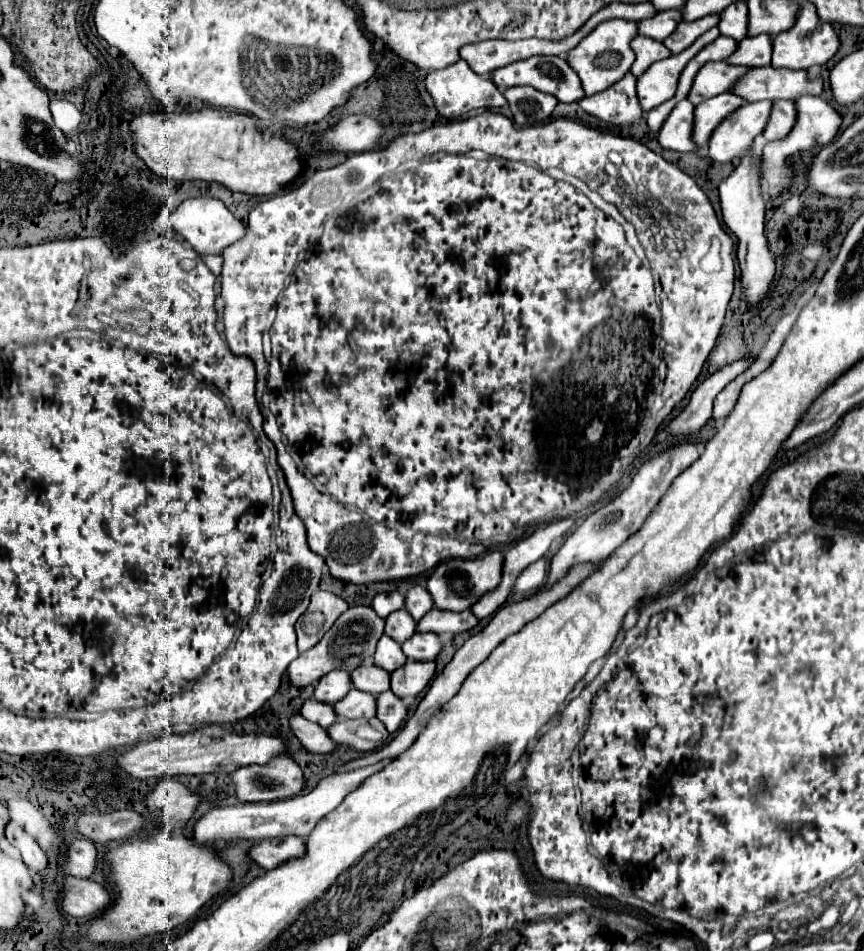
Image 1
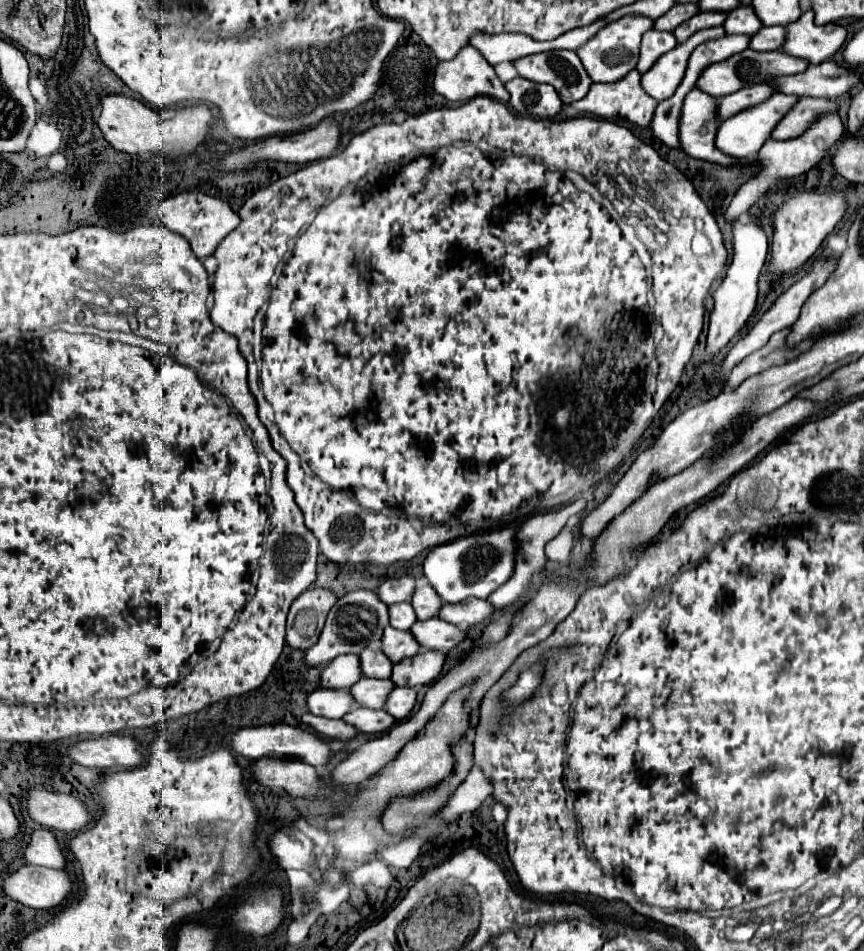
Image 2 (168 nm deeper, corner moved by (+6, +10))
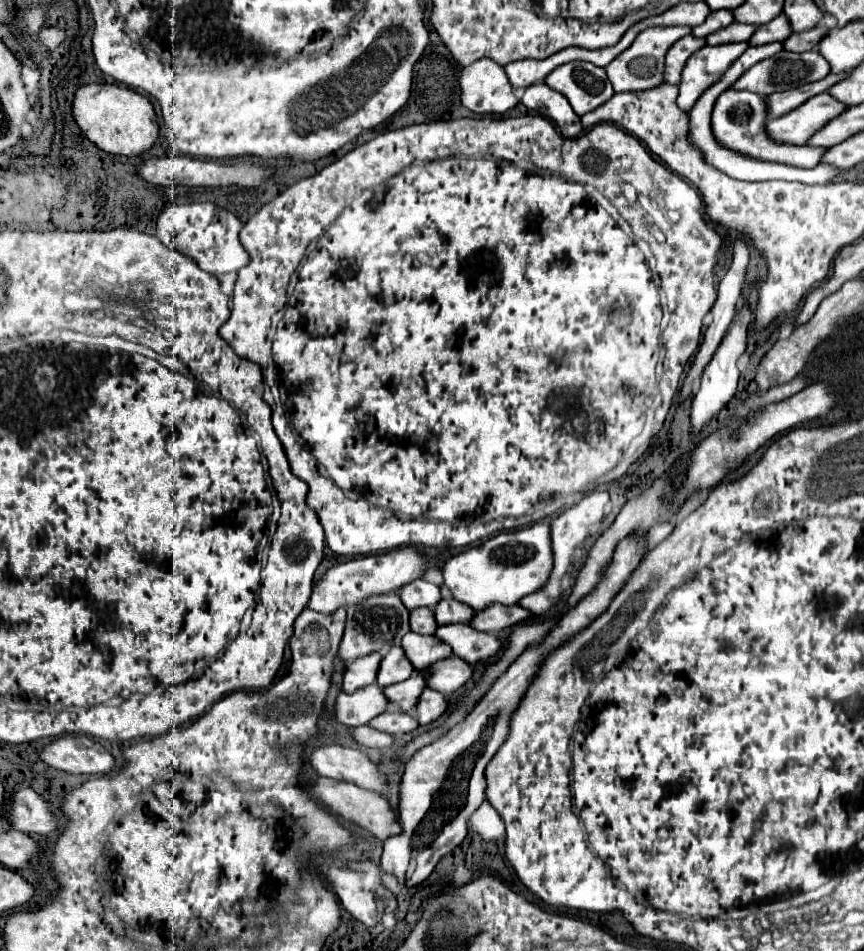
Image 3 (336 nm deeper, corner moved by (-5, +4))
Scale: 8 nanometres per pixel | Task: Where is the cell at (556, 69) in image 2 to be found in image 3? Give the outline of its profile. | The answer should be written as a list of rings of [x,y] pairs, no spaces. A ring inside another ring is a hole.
[[[589,62],[561,64],[549,78],[545,78],[545,84],[567,96],[579,116],[595,110],[613,96],[613,86],[607,80],[605,70]]]

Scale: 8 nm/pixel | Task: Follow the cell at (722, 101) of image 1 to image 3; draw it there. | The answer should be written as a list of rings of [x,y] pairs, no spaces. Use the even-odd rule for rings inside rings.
[[[829,74],[827,78],[813,82],[809,86],[799,86],[793,90],[785,90],[785,92],[773,92],[765,98],[767,102],[767,114],[771,118],[779,118],[791,110],[795,110],[797,106],[801,106],[805,100],[809,100],[811,96],[817,96],[821,92],[825,92],[829,86],[833,86],[835,82],[839,82],[845,74]]]

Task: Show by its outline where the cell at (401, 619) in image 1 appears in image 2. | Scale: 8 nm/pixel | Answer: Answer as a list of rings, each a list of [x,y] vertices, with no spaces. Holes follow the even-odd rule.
[[[410,602],[390,606],[390,626],[398,630],[410,630],[414,622],[416,622],[416,614]]]

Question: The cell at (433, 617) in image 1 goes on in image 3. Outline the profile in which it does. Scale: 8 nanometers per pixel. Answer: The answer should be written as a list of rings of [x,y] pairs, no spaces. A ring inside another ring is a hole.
[[[493,604],[493,606],[487,606],[485,610],[481,612],[475,612],[473,618],[471,618],[471,626],[475,630],[481,630],[481,632],[501,632],[505,628],[511,628],[515,624],[521,624],[525,622],[527,618],[531,616],[531,612],[527,612],[525,608],[521,606],[501,606],[501,604]]]

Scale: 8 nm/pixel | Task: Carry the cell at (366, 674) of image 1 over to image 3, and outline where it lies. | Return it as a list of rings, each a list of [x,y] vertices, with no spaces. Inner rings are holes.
[[[393,646],[387,652],[387,656],[381,660],[381,666],[379,666],[379,672],[377,672],[377,684],[381,688],[385,688],[385,686],[407,680],[413,672],[415,672],[415,668],[405,658],[405,652],[401,650],[401,646]]]

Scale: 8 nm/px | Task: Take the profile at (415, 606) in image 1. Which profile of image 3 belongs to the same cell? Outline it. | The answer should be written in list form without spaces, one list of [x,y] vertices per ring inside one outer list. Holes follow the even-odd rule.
[[[441,600],[435,606],[435,620],[439,626],[443,624],[457,624],[457,622],[469,622],[473,616],[473,610],[469,606],[457,602],[457,600]]]

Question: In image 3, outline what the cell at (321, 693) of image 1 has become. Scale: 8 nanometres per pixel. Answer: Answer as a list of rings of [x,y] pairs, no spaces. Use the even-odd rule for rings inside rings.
[[[369,654],[363,658],[353,660],[343,676],[343,690],[345,692],[355,692],[359,688],[365,688],[375,682],[377,670],[379,670],[381,654]]]

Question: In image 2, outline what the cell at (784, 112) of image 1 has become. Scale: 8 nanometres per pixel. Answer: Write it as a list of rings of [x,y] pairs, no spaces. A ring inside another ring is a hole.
[[[802,96],[798,104],[786,114],[786,120],[774,128],[774,140],[792,140],[802,136],[820,116],[838,112],[838,104],[826,98],[808,98]]]

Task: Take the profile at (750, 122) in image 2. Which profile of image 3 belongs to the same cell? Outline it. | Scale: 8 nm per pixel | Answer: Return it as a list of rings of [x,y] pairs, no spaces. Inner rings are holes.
[[[817,94],[817,98],[809,98],[805,106],[797,106],[797,110],[781,118],[769,118],[765,122],[765,132],[775,138],[773,142],[803,144],[845,108],[847,106],[837,102],[833,96]]]

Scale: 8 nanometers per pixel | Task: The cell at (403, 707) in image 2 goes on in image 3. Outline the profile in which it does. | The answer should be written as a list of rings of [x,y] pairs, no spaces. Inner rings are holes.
[[[425,688],[421,698],[417,700],[417,706],[415,706],[415,716],[417,716],[417,722],[421,726],[437,720],[443,712],[447,710],[447,700],[443,694],[435,692],[435,690],[429,690]]]

